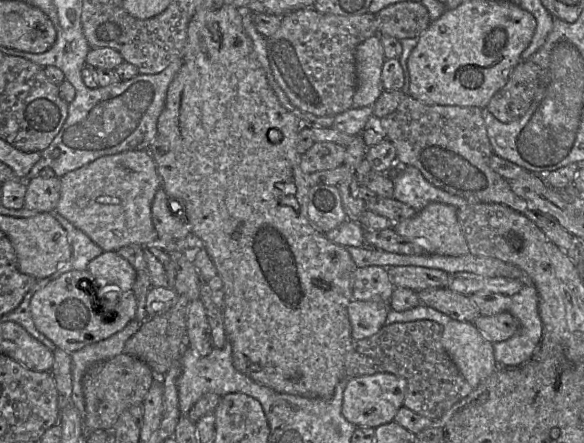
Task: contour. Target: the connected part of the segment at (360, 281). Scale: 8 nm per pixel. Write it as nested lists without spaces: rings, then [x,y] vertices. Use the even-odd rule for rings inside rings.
[[[380,266],[357,267],[353,273],[352,295],[354,300],[388,303],[395,286],[387,269]]]

